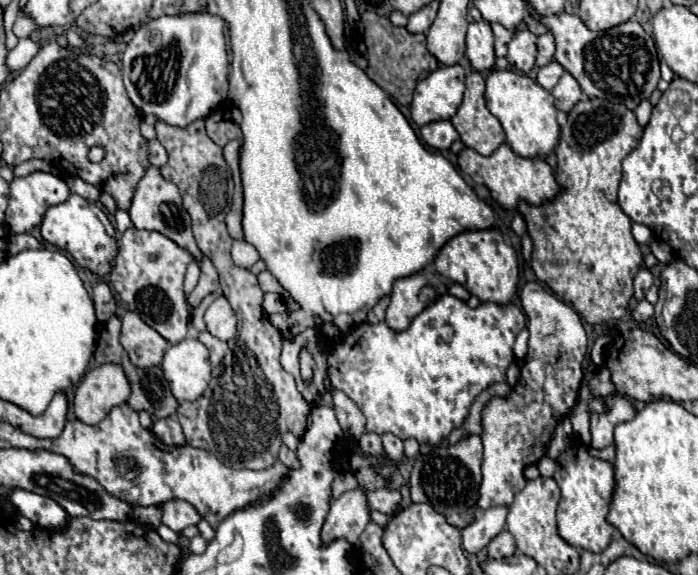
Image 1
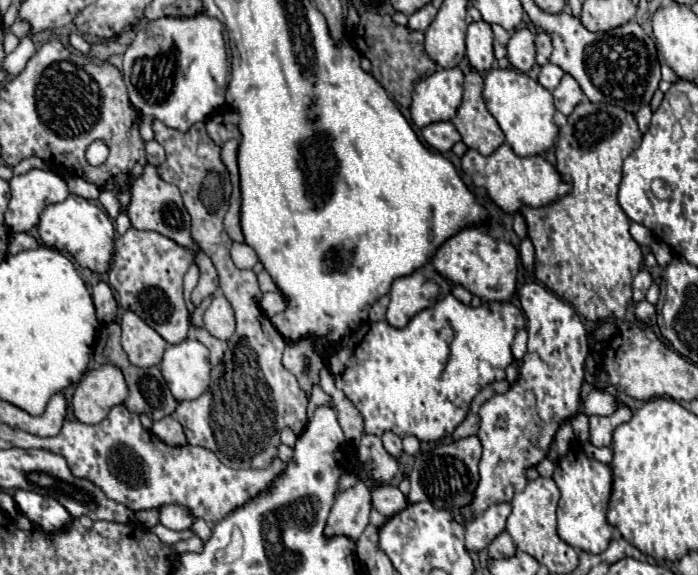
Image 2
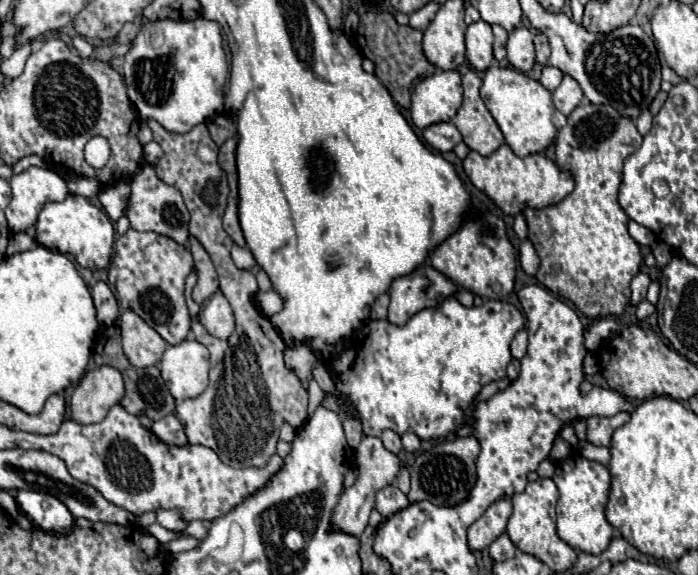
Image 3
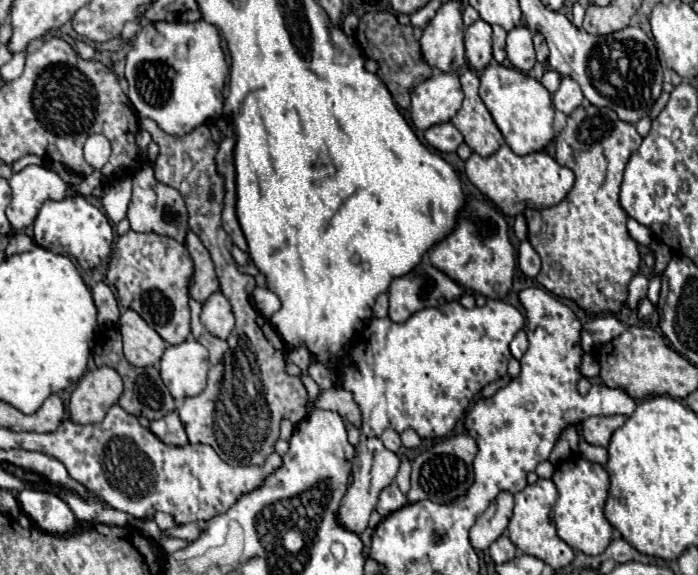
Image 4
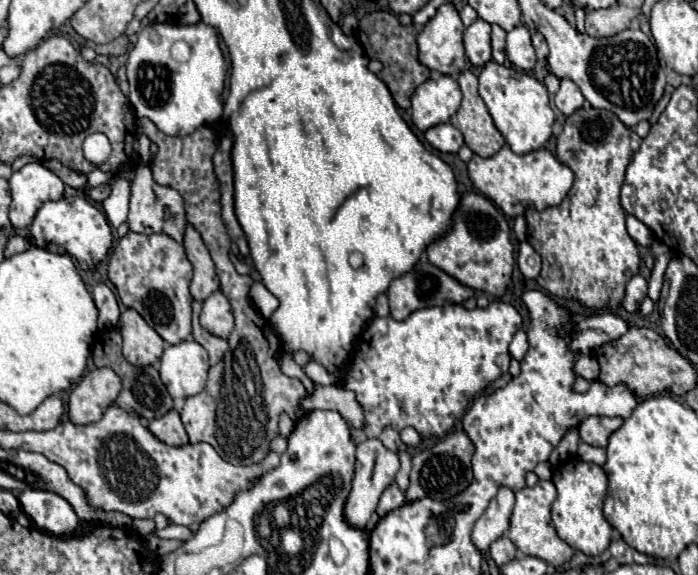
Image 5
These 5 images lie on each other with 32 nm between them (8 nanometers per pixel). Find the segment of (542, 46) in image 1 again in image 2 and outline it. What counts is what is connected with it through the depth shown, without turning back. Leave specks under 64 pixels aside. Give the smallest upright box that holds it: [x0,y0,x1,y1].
[536,32,554,66]

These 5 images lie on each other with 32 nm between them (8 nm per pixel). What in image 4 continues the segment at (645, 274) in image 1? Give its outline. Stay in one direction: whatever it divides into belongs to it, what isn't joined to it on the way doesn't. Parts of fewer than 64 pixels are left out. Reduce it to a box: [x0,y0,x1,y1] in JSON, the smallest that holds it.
[626,274,648,308]

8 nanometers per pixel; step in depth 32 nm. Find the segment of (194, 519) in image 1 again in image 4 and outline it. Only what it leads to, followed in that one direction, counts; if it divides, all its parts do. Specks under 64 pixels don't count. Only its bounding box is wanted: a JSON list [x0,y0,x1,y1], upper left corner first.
[154,512,178,530]

